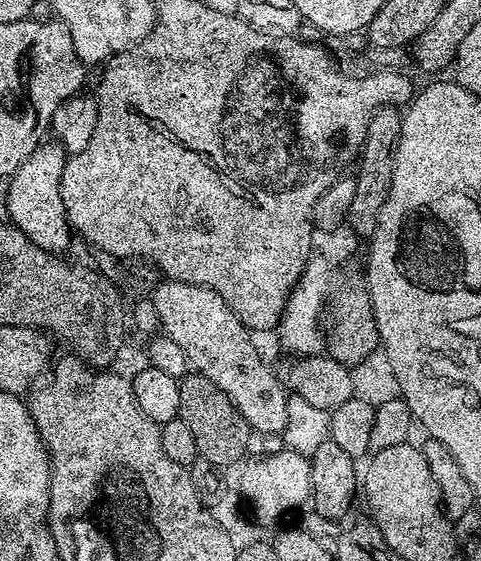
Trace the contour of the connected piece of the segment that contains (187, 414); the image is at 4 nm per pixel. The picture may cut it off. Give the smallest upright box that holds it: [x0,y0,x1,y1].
[178,373,250,463]

